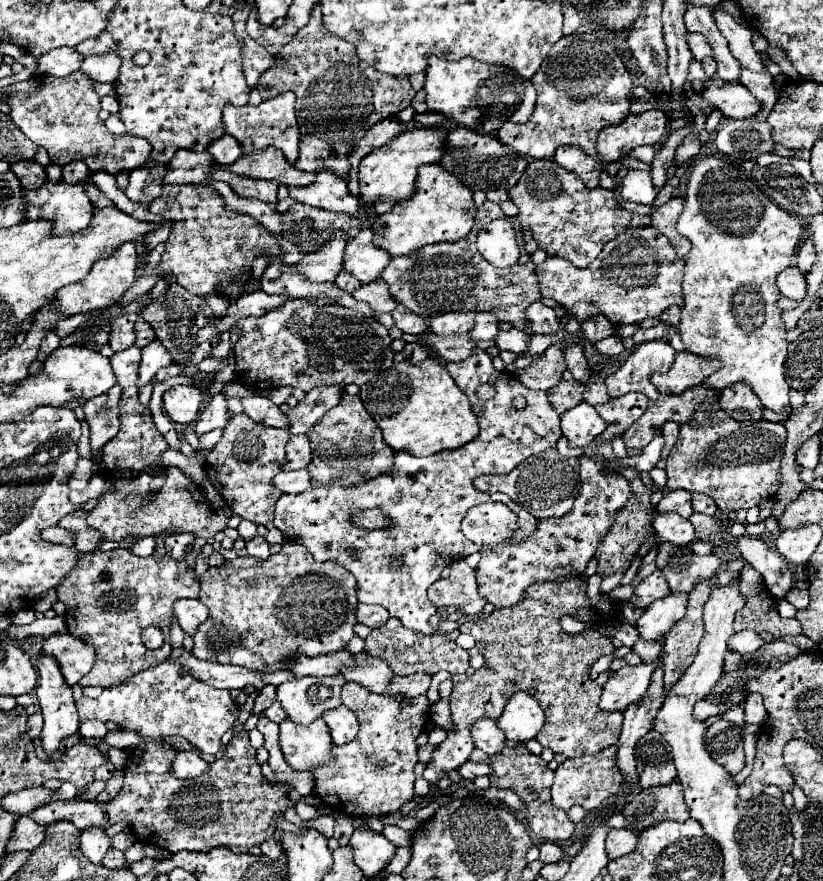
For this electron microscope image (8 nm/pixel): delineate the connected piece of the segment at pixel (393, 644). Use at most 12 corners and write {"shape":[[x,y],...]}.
{"shape":[[397,618],[365,638],[365,652],[397,676],[463,676],[467,650]]}

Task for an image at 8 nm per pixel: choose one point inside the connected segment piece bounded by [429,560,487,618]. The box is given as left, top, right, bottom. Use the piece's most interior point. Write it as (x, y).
(458, 593)

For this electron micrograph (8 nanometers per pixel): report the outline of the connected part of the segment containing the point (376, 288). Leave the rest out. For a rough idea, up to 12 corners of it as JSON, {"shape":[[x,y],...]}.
{"shape":[[377,278],[353,292],[375,318],[395,310],[387,284]]}

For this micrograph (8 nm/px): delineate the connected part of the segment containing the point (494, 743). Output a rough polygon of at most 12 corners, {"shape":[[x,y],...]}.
{"shape":[[477,720],[471,728],[475,746],[487,754],[507,742],[495,720]]}

